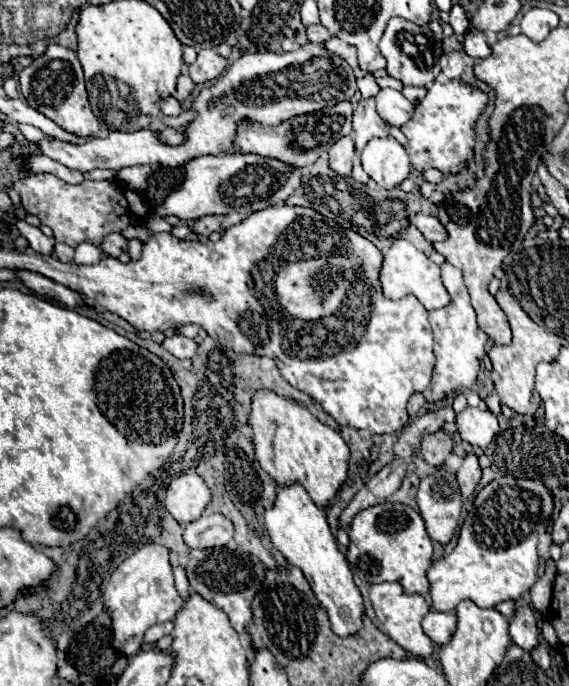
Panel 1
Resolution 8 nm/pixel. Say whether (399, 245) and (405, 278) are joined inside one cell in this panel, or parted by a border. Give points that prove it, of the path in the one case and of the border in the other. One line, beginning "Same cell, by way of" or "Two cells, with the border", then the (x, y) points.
Same cell, by way of (402, 261)

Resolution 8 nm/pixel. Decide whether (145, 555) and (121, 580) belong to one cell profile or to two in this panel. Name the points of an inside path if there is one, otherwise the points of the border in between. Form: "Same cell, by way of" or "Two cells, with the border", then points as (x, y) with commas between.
Same cell, by way of (125, 582)

